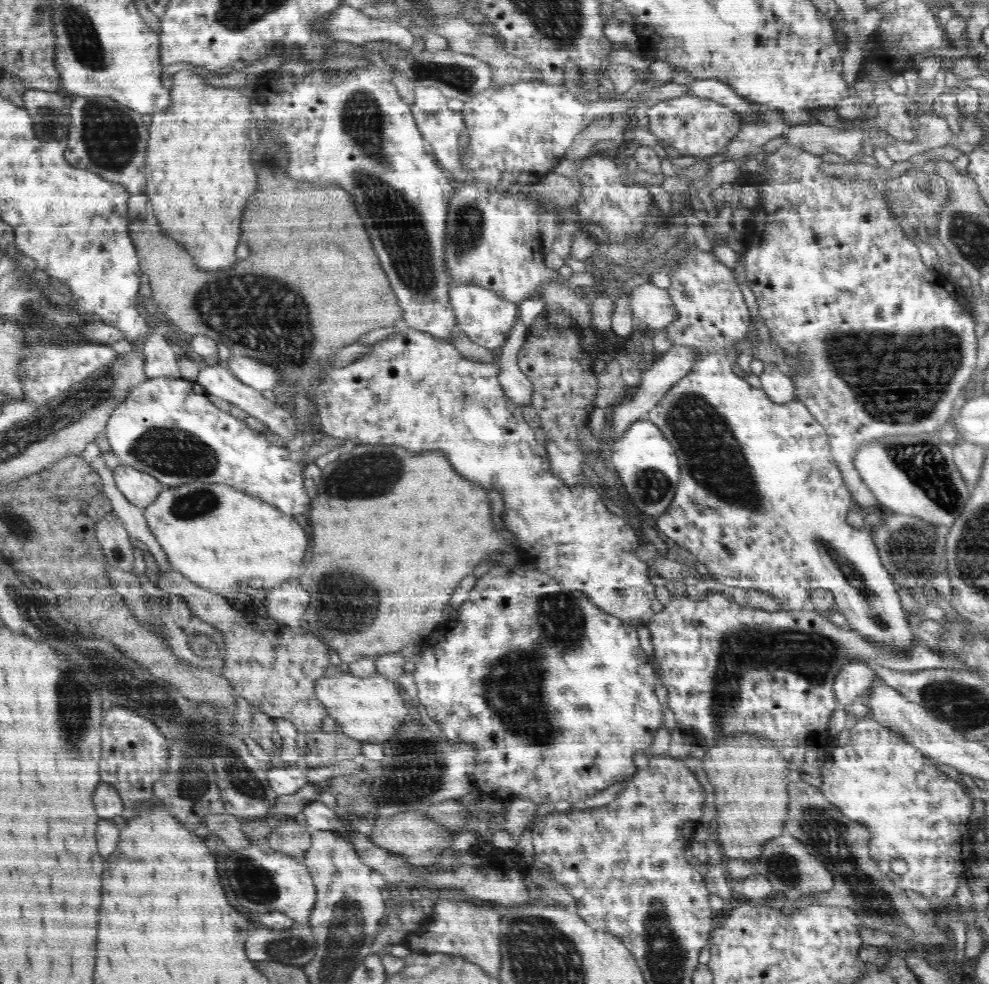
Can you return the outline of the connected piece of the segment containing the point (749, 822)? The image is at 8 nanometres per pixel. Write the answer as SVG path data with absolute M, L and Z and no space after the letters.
M758 735L724 737L711 747L706 750L703 768L716 790L718 840L728 858L756 858L764 842L785 833L786 788L795 773L772 743Z

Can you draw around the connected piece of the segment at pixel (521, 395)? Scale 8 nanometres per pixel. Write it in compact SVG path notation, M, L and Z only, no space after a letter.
M516 318L509 338L501 347L498 363L500 374L498 378L505 395L516 404L530 405L533 393L532 381L519 369L517 358L520 348L524 346L528 329L520 318Z

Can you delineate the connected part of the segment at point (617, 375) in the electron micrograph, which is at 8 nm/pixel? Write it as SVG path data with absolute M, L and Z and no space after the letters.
M614 358L603 372L594 370L597 390L595 396L595 406L606 408L610 405L619 403L628 393L631 393L631 388L622 380L621 365Z

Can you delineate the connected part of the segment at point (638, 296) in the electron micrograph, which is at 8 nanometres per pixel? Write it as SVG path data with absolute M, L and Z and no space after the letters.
M652 283L631 290L629 309L635 320L651 334L678 318L667 289L657 288Z

